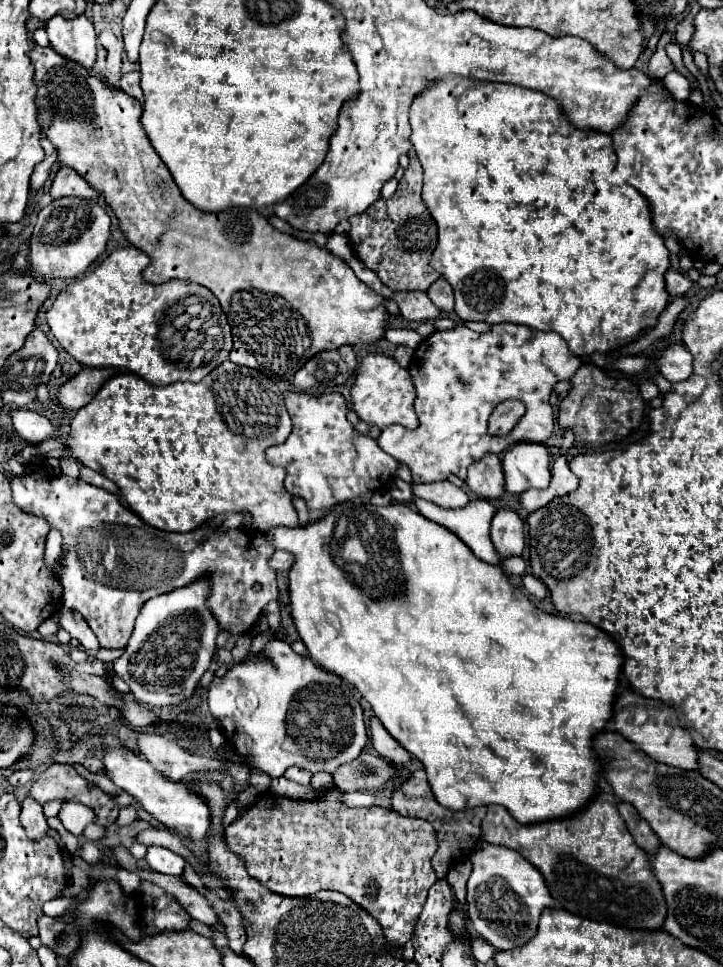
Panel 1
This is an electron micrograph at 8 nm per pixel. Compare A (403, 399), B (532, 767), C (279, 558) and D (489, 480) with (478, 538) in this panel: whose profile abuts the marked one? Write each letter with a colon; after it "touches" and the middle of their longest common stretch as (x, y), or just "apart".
A: apart
B: touches (458, 538)
C: apart
D: touches (483, 498)

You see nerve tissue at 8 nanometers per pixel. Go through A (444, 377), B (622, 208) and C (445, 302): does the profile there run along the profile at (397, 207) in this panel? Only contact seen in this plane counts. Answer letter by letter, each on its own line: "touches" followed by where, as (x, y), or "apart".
A: apart
B: touches (430, 216)
C: touches (432, 283)

